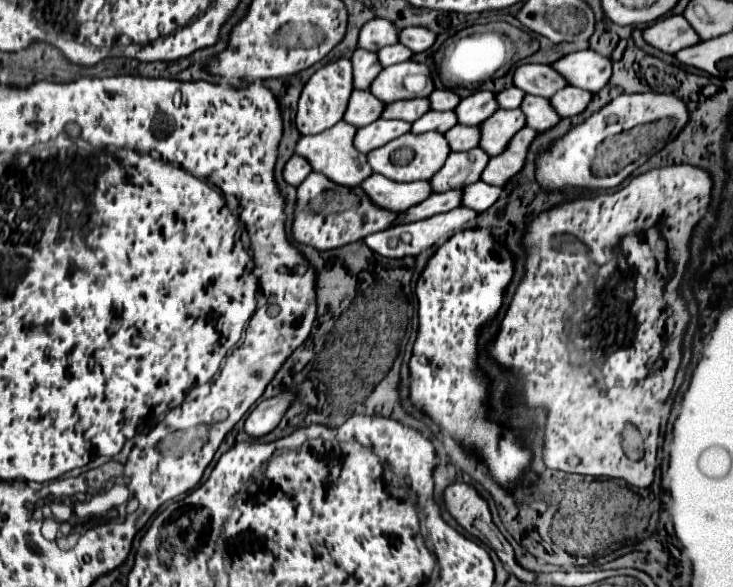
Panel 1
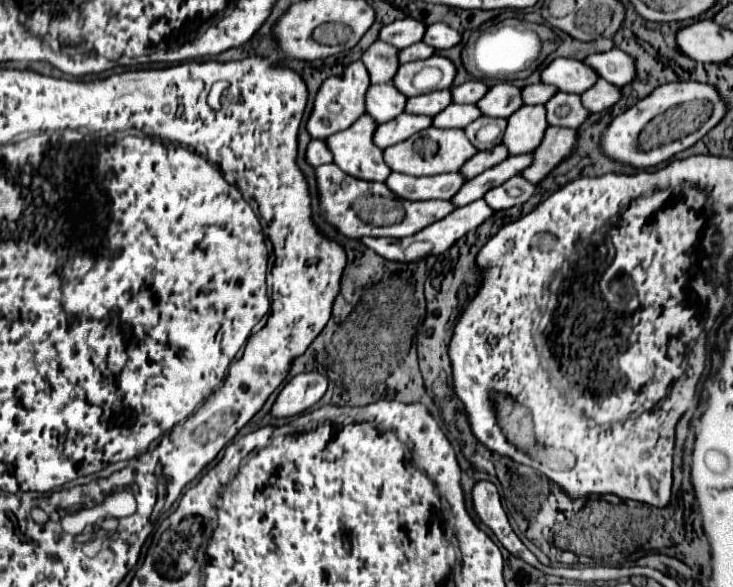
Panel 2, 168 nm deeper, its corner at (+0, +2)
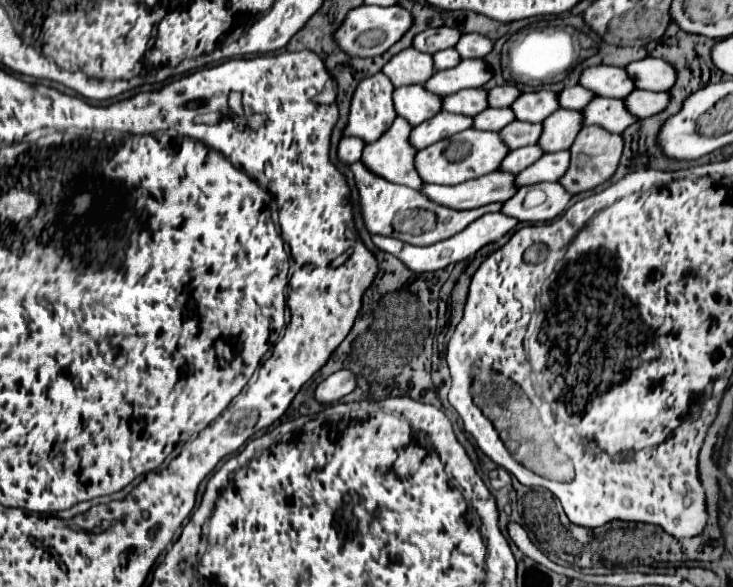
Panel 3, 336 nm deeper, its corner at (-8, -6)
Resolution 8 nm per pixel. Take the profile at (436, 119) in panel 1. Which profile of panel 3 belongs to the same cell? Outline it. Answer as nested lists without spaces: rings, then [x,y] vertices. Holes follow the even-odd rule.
[[[510,107],[486,109],[484,113],[474,117],[474,129],[480,129],[480,131],[500,131],[508,123],[512,123],[514,119],[516,119],[516,115],[514,115],[514,111]]]

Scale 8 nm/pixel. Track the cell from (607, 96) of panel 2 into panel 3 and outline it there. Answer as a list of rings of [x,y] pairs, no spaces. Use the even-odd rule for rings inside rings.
[[[636,89],[636,93],[630,93],[624,99],[624,103],[628,105],[628,109],[632,109],[632,113],[644,119],[656,113],[662,113],[670,105],[670,93],[654,93],[654,91]]]

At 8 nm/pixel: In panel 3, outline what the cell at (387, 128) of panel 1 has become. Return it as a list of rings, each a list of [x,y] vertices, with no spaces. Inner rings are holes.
[[[442,111],[436,117],[416,125],[414,131],[412,131],[410,141],[412,141],[412,145],[416,145],[416,149],[424,149],[424,147],[434,145],[434,143],[438,143],[442,139],[452,137],[454,133],[470,129],[472,123],[474,123],[474,117]]]

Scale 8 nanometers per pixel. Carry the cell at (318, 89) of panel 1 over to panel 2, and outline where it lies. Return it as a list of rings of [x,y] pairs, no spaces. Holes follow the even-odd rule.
[[[352,61],[340,77],[334,75],[334,77],[324,79],[324,83],[320,85],[320,89],[316,93],[312,113],[306,121],[306,131],[310,133],[310,137],[324,139],[336,131],[346,129],[348,125],[352,125],[352,121],[356,121],[356,117],[364,115],[364,93],[366,93],[368,85],[370,85],[370,77],[368,77],[368,71],[362,61]]]

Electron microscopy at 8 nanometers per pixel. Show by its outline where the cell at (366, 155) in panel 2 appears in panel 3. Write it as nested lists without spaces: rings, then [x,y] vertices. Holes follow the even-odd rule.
[[[396,117],[392,129],[388,129],[388,133],[380,137],[380,141],[366,145],[362,161],[368,169],[376,171],[376,175],[388,181],[396,181],[412,189],[422,189],[424,181],[414,167],[418,149],[410,145],[412,129],[414,125],[410,125],[404,117]]]

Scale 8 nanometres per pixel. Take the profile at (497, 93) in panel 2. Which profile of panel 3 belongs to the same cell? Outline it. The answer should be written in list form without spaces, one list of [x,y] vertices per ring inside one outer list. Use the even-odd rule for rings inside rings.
[[[546,89],[534,91],[534,93],[524,93],[512,103],[512,109],[516,113],[516,119],[520,119],[520,121],[542,123],[556,109],[560,109],[558,93],[546,91]]]

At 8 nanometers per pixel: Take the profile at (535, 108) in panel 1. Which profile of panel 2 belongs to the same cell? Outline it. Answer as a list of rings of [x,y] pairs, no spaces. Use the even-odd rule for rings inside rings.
[[[556,93],[544,103],[544,109],[548,115],[548,125],[558,127],[576,129],[588,117],[588,111],[580,103],[580,95],[570,93]]]

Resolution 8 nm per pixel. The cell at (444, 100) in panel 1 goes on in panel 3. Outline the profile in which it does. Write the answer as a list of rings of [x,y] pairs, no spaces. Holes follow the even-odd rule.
[[[502,85],[502,87],[494,87],[488,93],[488,103],[490,107],[510,107],[512,101],[516,101],[520,97],[520,89],[516,85]]]

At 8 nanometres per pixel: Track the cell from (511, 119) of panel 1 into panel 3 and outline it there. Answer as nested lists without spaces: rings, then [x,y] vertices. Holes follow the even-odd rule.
[[[558,109],[542,125],[544,125],[544,133],[538,145],[544,145],[548,153],[562,151],[562,149],[570,149],[570,145],[576,141],[578,133],[584,127],[584,115],[572,109]]]

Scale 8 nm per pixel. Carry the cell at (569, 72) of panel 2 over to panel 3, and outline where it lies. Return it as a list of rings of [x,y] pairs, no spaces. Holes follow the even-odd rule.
[[[608,65],[586,69],[580,77],[580,85],[586,85],[598,97],[620,97],[620,99],[628,97],[628,93],[636,89],[634,79],[628,75],[626,69]]]

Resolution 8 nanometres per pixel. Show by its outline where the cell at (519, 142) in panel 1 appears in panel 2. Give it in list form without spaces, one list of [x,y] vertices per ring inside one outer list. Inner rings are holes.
[[[548,127],[540,145],[532,151],[532,163],[520,173],[530,183],[540,183],[574,149],[576,131],[568,127]]]

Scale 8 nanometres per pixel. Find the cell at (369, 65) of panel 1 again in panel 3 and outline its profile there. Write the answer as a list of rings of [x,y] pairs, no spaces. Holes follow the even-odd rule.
[[[414,47],[394,55],[382,69],[394,83],[394,87],[404,87],[412,83],[426,83],[434,73],[434,59],[430,53],[422,53]]]

